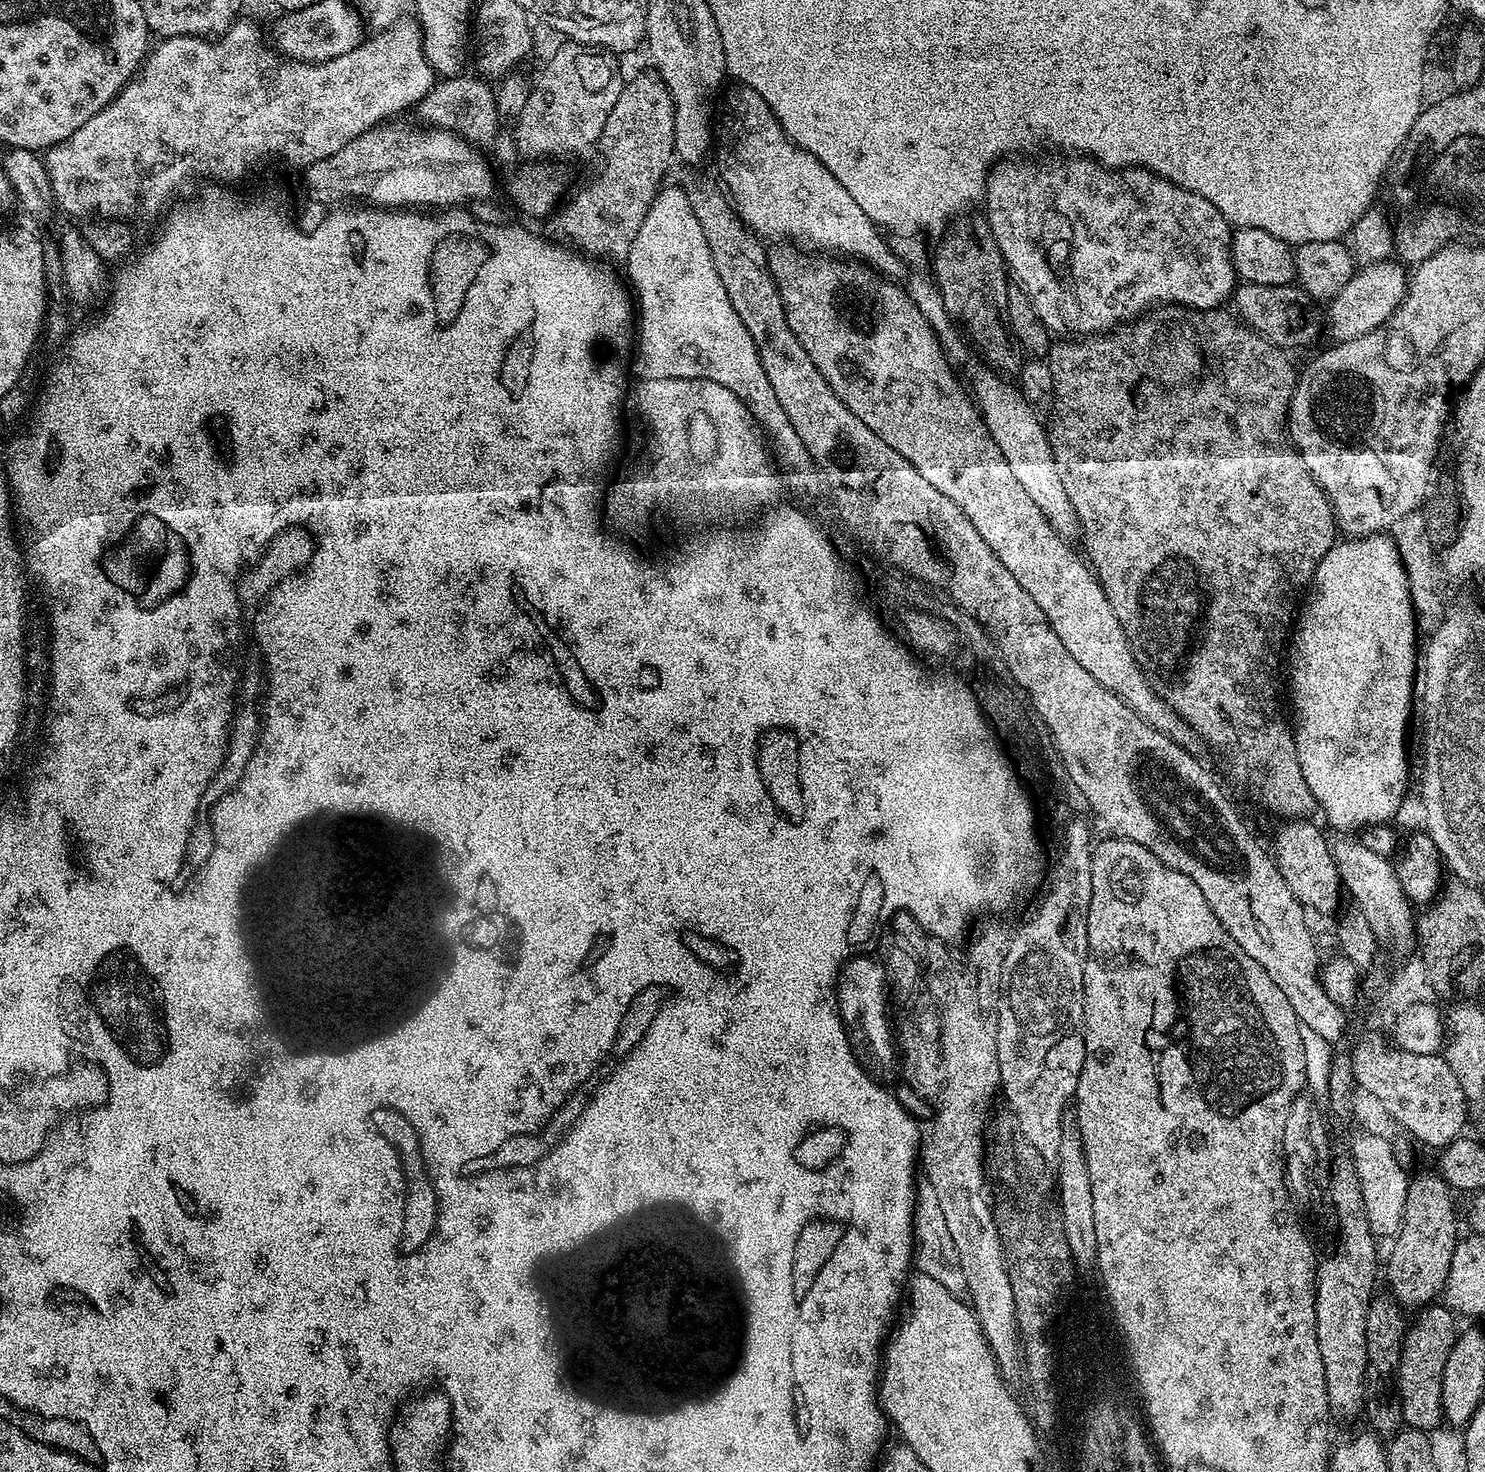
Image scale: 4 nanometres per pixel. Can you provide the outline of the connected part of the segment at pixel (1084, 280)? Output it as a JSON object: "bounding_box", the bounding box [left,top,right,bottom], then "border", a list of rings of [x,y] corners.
{"bounding_box":[986,158,1238,338],"border":[[[1068,158],[1065,164],[1056,164],[1053,168],[1043,168],[1040,164],[1008,164],[1012,162],[1000,162],[995,165],[988,173],[988,186],[986,189],[986,205],[988,204],[988,212],[986,211],[986,219],[990,230],[994,234],[994,242],[998,242],[998,250],[1004,259],[1004,267],[1007,268],[1009,277],[1017,285],[1020,285],[1025,294],[1029,296],[1030,302],[1034,306],[1034,310],[1038,314],[1038,318],[1048,328],[1049,332],[1055,334],[1060,338],[1087,338],[1089,336],[1098,336],[1107,334],[1121,326],[1127,325],[1129,322],[1135,321],[1141,314],[1149,311],[1148,304],[1164,304],[1160,306],[1179,306],[1185,310],[1195,310],[1198,312],[1210,312],[1221,307],[1220,304],[1229,299],[1232,293],[1238,287],[1238,277],[1234,266],[1232,265],[1232,233],[1233,229],[1230,227],[1228,220],[1224,215],[1218,211],[1217,208],[1206,198],[1202,198],[1193,192],[1187,192],[1184,188],[1178,188],[1171,180],[1166,180],[1162,176],[1156,175],[1155,172],[1150,172],[1146,168],[1121,168],[1119,170],[1109,170],[1096,163],[1091,158]]]}

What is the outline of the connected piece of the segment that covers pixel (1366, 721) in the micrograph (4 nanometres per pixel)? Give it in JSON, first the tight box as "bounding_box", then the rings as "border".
{"bounding_box":[1292,536,1418,834],"border":[[[1365,536],[1362,539],[1350,538],[1345,542],[1346,544],[1333,544],[1322,562],[1318,562],[1316,573],[1312,575],[1310,587],[1303,597],[1302,607],[1294,624],[1296,645],[1292,648],[1292,708],[1296,711],[1294,735],[1302,778],[1306,778],[1310,794],[1314,794],[1319,811],[1324,811],[1325,818],[1333,824],[1331,827],[1335,831],[1352,834],[1371,825],[1387,825],[1388,819],[1403,806],[1404,795],[1408,792],[1408,748],[1404,745],[1404,739],[1408,736],[1408,715],[1412,712],[1412,679],[1415,676],[1417,679],[1418,676],[1418,619],[1412,604],[1411,590],[1408,588],[1408,571],[1404,569],[1403,560],[1391,536]]]}

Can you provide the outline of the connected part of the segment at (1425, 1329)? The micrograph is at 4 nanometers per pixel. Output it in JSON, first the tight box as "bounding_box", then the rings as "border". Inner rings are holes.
{"bounding_box":[1396,1302,1458,1430],"border":[[[1433,1302],[1415,1313],[1416,1321],[1407,1325],[1396,1371],[1396,1391],[1404,1410],[1403,1423],[1410,1428],[1433,1430],[1442,1424],[1442,1374],[1446,1358],[1458,1335],[1457,1313],[1440,1302]]]}

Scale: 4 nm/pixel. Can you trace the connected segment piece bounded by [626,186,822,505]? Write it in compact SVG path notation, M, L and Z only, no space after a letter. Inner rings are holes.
M661 187L650 210L646 210L646 218L642 218L642 226L638 226L634 242L630 242L626 261L626 280L638 309L638 335L634 340L637 377L690 378L726 386L750 410L764 433L783 487L787 491L789 488L801 505L812 504L820 492L822 496L817 461L802 446L802 438L790 426L790 418L786 418L786 410L782 410L782 402L778 402L774 386L770 386L770 378L762 370L758 346L754 346L750 330L742 326L742 318L738 318L722 278L718 278L687 191L668 187Z

